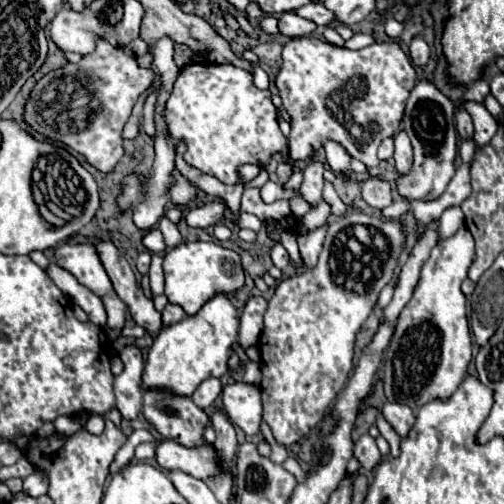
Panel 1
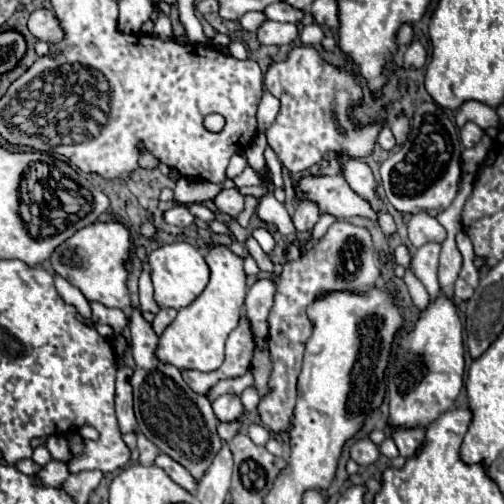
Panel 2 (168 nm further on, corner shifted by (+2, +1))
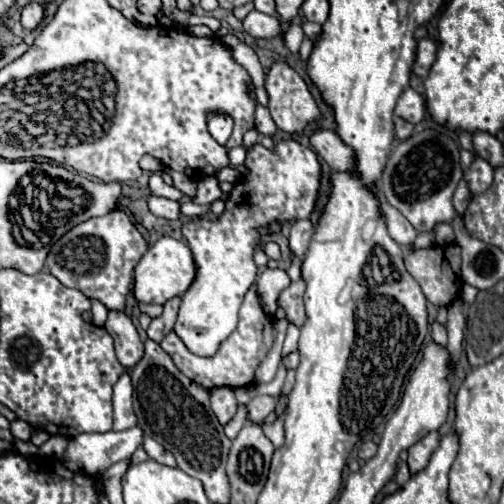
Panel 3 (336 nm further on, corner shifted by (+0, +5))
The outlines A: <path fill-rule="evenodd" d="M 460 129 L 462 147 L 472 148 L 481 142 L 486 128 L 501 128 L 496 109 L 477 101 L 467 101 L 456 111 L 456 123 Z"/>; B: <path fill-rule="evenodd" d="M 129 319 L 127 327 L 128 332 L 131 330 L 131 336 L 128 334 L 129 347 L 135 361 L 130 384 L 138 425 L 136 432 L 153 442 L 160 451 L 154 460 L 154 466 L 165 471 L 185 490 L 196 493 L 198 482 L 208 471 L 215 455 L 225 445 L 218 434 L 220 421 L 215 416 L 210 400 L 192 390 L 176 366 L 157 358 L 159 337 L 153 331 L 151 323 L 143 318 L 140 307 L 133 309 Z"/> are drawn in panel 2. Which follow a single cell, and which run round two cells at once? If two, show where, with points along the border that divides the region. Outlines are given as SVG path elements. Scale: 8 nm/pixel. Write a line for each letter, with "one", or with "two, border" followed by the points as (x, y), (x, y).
A: two, border (460, 129), (469, 121), (473, 121), (484, 130)
B: two, border (160, 453), (166, 453), (177, 461), (197, 483)

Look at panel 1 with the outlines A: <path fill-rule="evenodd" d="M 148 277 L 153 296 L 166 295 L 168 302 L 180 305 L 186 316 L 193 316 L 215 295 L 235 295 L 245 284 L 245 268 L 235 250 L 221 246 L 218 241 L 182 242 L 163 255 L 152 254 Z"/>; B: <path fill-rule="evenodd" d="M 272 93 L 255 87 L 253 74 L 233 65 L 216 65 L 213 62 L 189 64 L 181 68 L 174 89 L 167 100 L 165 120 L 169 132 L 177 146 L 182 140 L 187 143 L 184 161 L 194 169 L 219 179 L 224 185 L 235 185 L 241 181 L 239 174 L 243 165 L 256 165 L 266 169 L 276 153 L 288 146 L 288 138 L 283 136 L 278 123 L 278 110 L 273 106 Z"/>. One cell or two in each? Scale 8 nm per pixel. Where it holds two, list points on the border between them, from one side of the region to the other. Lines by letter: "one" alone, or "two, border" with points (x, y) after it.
A: two, border (163, 255), (163, 274), (164, 293)
B: one

